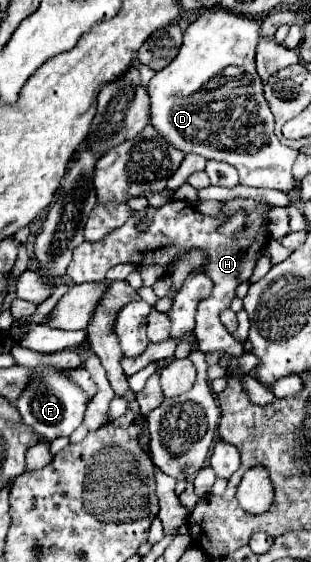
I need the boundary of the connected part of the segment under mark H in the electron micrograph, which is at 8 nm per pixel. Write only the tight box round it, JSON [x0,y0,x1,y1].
[67,199,271,355]

